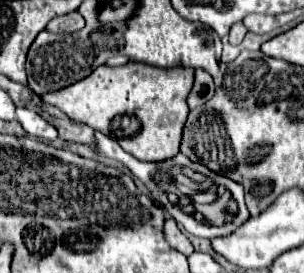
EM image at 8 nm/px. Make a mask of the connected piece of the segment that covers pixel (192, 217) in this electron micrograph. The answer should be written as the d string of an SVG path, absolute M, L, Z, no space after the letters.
M95 131L95 145L97 145L97 149L105 155L105 157L109 157L109 159L113 159L113 161L117 161L117 163L121 163L125 169L129 169L131 173L133 173L133 177L137 177L137 179L141 179L145 185L147 185L147 189L161 201L161 205L163 205L163 209L185 229L185 231L189 231L189 233L193 233L193 235L197 235L197 237L207 237L207 239L213 239L213 237L219 237L219 235L229 235L231 231L235 231L241 223L245 223L247 219L249 219L249 211L247 211L247 207L245 207L245 199L243 199L243 187L239 187L237 183L233 183L231 181L231 185L227 185L227 189L231 191L231 197L237 201L237 211L235 213L229 213L229 211L221 211L221 215L225 215L223 217L223 221L219 219L217 223L213 223L211 221L211 217L209 215L205 215L203 211L205 211L205 207L209 207L209 203L207 205L201 205L201 203L195 203L193 201L193 193L195 193L195 187L201 187L201 181L197 179L197 181L193 181L193 179L187 179L187 185L183 185L181 181L183 181L183 177L187 175L185 173L185 169L195 169L195 171L199 171L199 173L203 173L205 177L207 177L207 181L211 183L211 187L213 189L217 189L221 183L225 183L225 179L227 177L223 177L223 175L217 175L217 173L211 173L211 171L207 171L207 169L199 169L199 167L195 167L193 165L193 161L189 161L187 157L183 157L183 155L177 155L175 159L169 159L169 161L161 161L161 163L145 163L145 161L139 161L139 159L135 159L133 155L129 155L129 153L125 153L111 137L107 137L107 135L103 135L103 133L99 133L99 131Z

